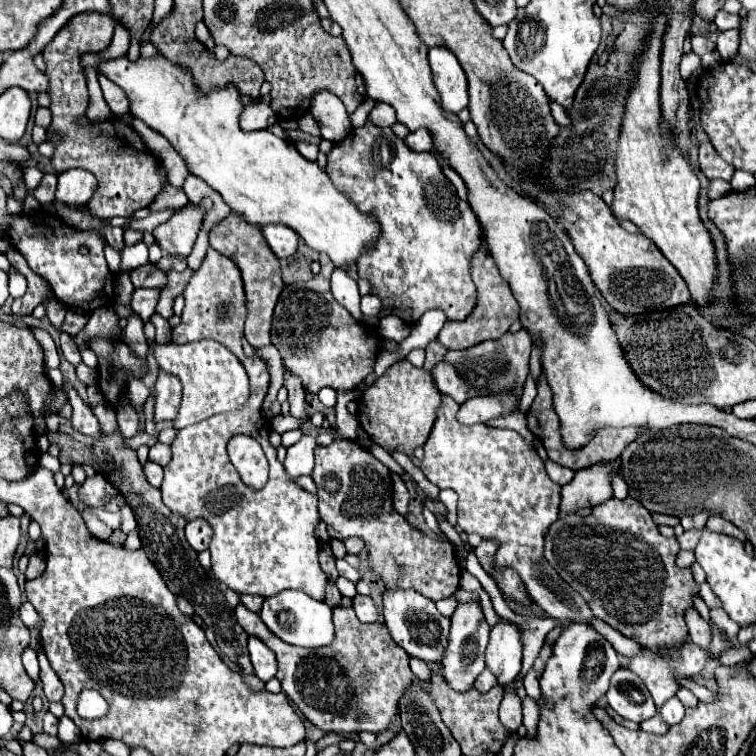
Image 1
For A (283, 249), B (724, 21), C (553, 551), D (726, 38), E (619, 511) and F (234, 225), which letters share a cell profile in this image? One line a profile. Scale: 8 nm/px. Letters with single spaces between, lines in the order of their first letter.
A
B
C E
D
F

